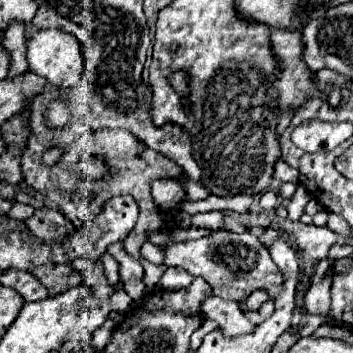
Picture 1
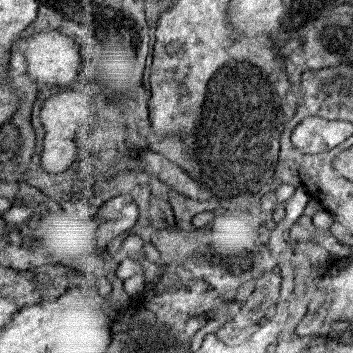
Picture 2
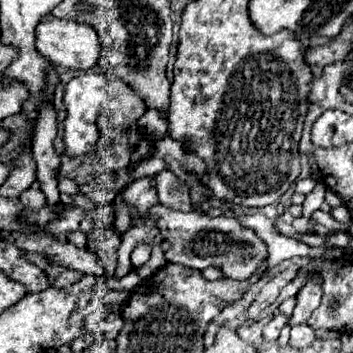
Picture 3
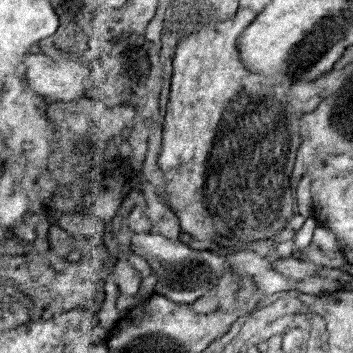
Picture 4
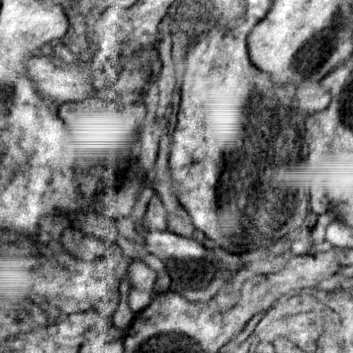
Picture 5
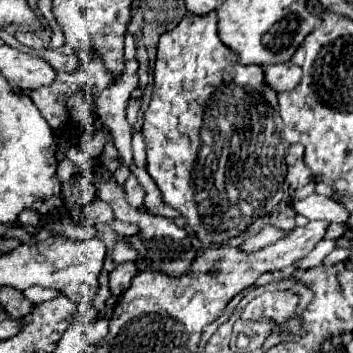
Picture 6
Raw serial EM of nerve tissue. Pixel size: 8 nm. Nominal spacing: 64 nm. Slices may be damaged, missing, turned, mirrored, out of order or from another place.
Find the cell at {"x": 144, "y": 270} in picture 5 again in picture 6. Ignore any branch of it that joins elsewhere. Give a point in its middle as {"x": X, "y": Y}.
{"x": 123, "y": 253}

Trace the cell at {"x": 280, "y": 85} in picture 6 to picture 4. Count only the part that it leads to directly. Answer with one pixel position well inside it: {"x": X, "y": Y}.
{"x": 305, "y": 98}

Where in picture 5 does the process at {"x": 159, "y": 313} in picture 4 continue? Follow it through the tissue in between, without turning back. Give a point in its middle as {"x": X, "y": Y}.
{"x": 171, "y": 348}

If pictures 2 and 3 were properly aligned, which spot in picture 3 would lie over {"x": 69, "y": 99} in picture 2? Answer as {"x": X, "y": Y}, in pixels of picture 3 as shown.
{"x": 91, "y": 83}

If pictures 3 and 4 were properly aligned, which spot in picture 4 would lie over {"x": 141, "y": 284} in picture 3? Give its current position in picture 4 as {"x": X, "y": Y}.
{"x": 129, "y": 316}

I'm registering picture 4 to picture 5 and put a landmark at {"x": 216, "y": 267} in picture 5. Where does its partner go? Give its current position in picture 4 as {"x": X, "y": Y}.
{"x": 201, "y": 268}

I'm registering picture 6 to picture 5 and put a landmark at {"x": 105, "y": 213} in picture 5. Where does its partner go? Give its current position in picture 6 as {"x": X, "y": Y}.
{"x": 83, "y": 197}

